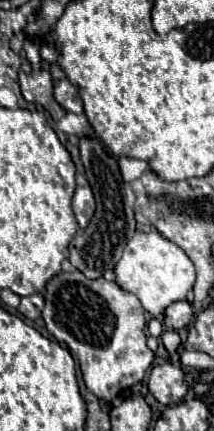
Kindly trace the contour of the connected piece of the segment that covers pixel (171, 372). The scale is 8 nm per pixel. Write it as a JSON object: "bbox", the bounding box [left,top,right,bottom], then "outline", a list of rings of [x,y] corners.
{"bbox":[148,362,188,406],"outline":[[[164,362],[152,368],[148,378],[148,388],[150,388],[150,394],[160,404],[170,406],[170,404],[178,404],[186,396],[188,382],[180,366]]]}

